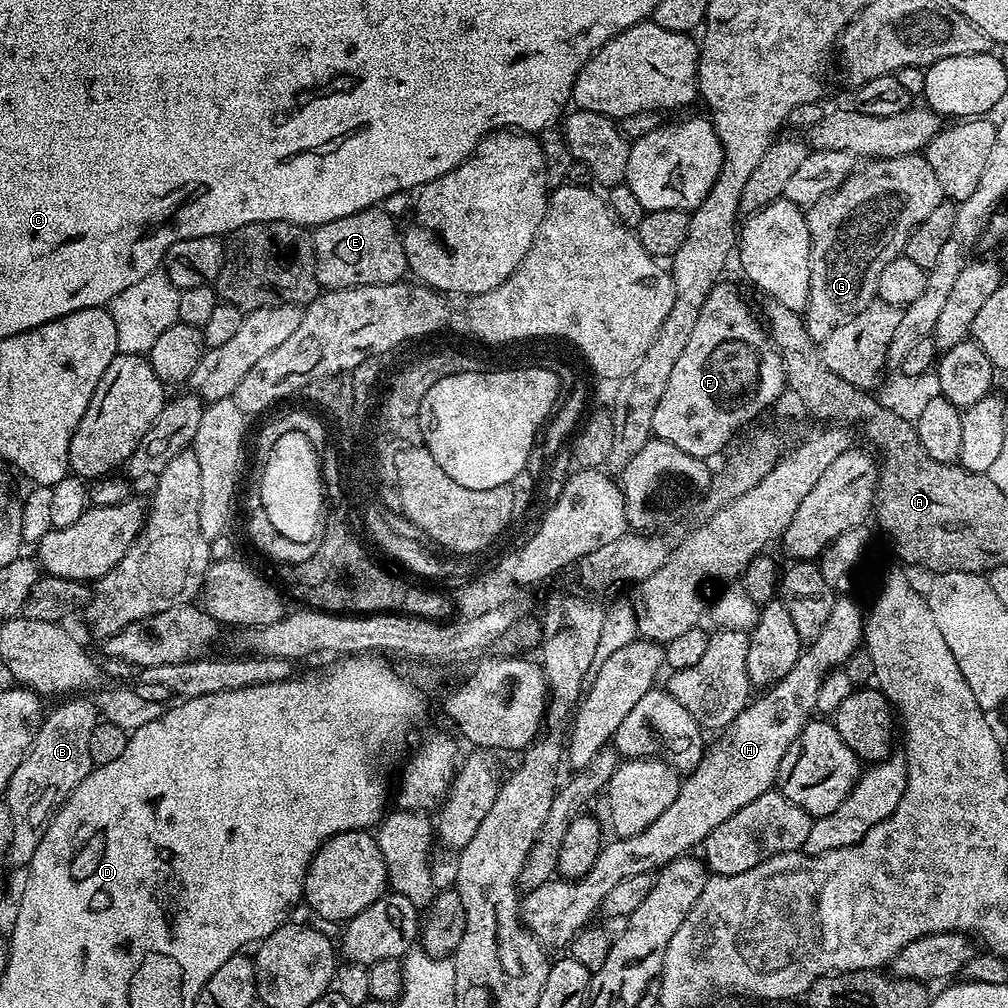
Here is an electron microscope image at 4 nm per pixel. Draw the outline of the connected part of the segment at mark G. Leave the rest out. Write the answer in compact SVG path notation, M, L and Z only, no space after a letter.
M923 154L911 156L889 156L876 158L865 163L861 172L853 171L837 186L807 209L808 229L812 243L810 258L810 298L806 312L809 331L817 341L824 341L840 324L845 324L851 316L877 299L876 287L878 274L882 274L886 262L901 255L906 238L924 218L924 213L934 210L945 199L942 186L938 186L938 177L930 170Z

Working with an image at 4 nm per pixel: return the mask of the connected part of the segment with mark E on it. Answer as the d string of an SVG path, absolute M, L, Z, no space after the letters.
M377 206L319 225L311 233L311 237L312 249L316 255L316 277L321 289L356 288L359 284L392 284L403 281L408 272L408 263L402 232L399 227L396 229L396 224L394 217Z

